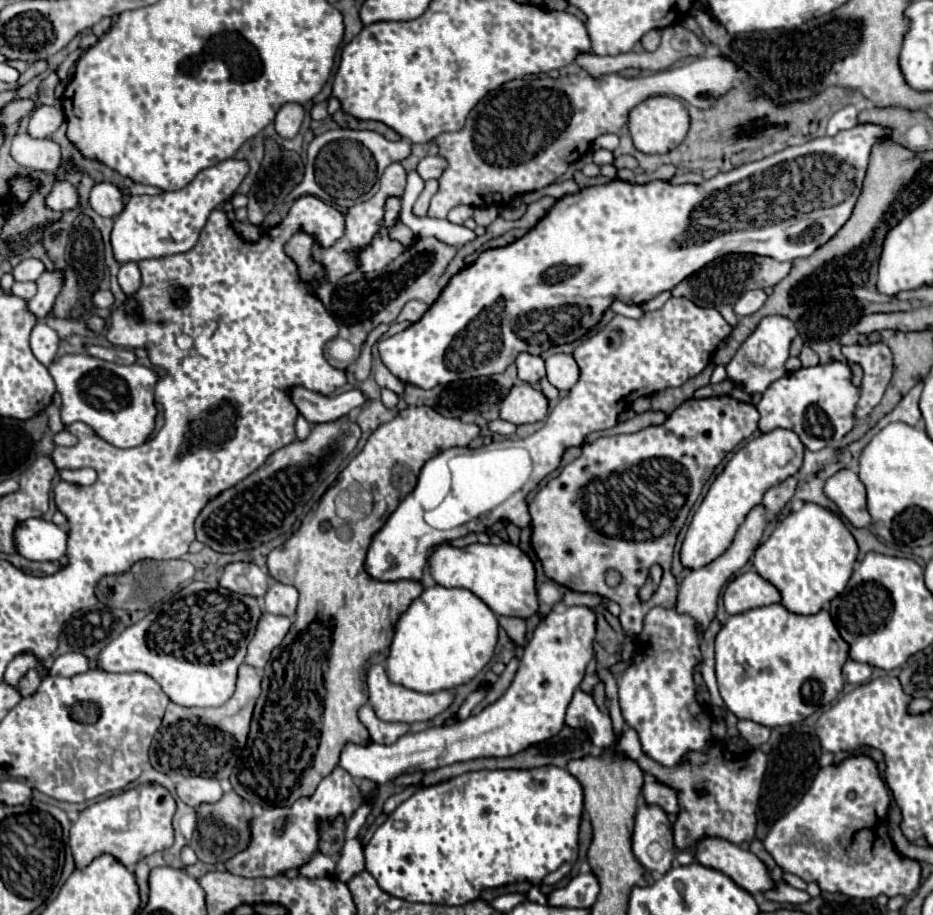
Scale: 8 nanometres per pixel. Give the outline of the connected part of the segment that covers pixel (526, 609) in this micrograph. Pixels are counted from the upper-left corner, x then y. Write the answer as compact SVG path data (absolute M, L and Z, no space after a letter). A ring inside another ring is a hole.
M499 543L499 545L467 545L467 547L451 547L451 545L437 545L429 557L429 573L431 577L443 587L461 587L475 593L495 615L509 615L509 617L531 617L537 613L537 589L535 589L535 567L527 553L513 545L513 543Z

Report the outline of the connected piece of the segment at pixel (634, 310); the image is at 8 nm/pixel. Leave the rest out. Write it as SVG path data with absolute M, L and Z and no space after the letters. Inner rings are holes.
M615 301L615 303L611 303L609 309L615 311L615 313L619 313L619 315L635 317L635 319L639 319L639 317L643 315L643 311L641 311L637 305L627 305L627 303L623 303L623 301Z

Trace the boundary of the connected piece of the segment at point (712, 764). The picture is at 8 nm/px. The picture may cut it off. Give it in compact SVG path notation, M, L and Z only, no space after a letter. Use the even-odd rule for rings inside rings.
M625 729L621 733L619 749L623 755L635 759L645 773L651 773L653 777L657 777L657 781L671 785L679 791L681 813L677 815L677 823L673 825L675 849L679 851L693 849L705 837L721 837L735 845L755 839L759 793L767 771L767 755L763 751L755 749L749 755L745 755L743 761L725 761L721 743L711 743L711 751L707 755L689 753L685 765L667 769L643 755L639 737L633 729ZM697 791L707 791L707 793L697 795Z

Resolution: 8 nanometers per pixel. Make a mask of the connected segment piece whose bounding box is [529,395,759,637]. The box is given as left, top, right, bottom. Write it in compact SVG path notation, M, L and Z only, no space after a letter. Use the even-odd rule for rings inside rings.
M723 395L709 399L689 399L679 405L663 425L647 427L633 435L599 437L591 443L583 443L583 455L565 465L561 473L553 477L543 489L539 489L529 503L529 513L533 519L531 545L543 563L545 575L567 589L579 593L597 593L599 597L619 603L625 635L637 637L647 611L655 605L671 607L677 597L677 583L671 575L671 557L689 509L695 505L715 467L729 451L733 451L743 439L757 431L757 423L759 411L755 405ZM655 563L663 567L661 585L649 601L641 601L637 593L647 581L649 567ZM607 569L619 571L625 579L621 579L617 587L609 587L605 583Z

